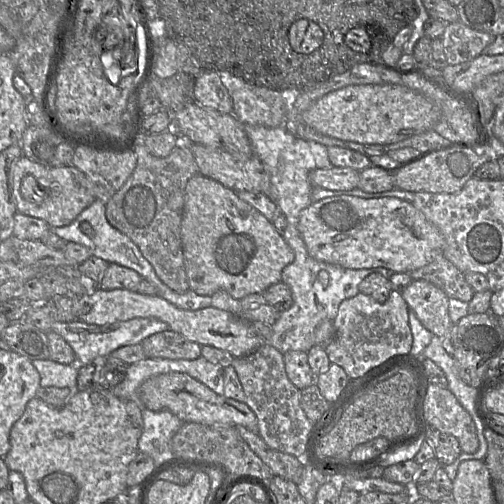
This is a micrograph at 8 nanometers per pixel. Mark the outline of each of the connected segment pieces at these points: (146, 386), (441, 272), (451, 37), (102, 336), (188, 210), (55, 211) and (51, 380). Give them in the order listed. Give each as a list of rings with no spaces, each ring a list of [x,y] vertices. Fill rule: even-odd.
[[[170,372],[148,378],[139,388],[139,400],[146,409],[169,411],[183,422],[195,422],[207,426],[234,424],[257,431],[257,417],[246,403],[218,395],[186,373]]]
[[[438,255],[427,265],[408,272],[413,280],[426,280],[440,288],[449,298],[469,303],[475,291],[462,273],[443,255]]]
[[[458,21],[448,24],[441,38],[448,64],[457,65],[483,54],[496,36],[475,30]]]
[[[132,318],[104,325],[88,324],[80,320],[72,322],[54,321],[51,327],[52,331],[61,335],[71,346],[76,355],[77,365],[99,363],[119,347],[140,344],[150,335],[169,329],[167,323],[156,318]]]
[[[201,174],[193,176],[187,182],[185,187],[184,211],[181,221],[181,241],[184,256],[184,267],[189,282],[189,289],[201,296],[211,297],[215,292],[222,290],[226,291],[233,298],[240,300],[249,294],[263,293],[267,288],[281,281],[282,270],[295,259],[293,250],[271,221],[269,221],[256,208],[240,199],[235,191],[223,186],[221,183],[213,179],[204,177]]]
[[[22,155],[11,164],[11,190],[17,211],[23,215],[42,219],[50,227],[62,227],[72,223],[76,217],[95,200],[94,188],[86,175],[72,165],[62,167],[47,167]],[[26,176],[33,176],[40,188],[32,192],[32,200],[27,200],[22,193],[21,184]]]
[[[51,359],[33,360],[32,364],[40,374],[41,387],[69,388],[72,393],[79,391],[77,388],[77,365],[61,364]]]

